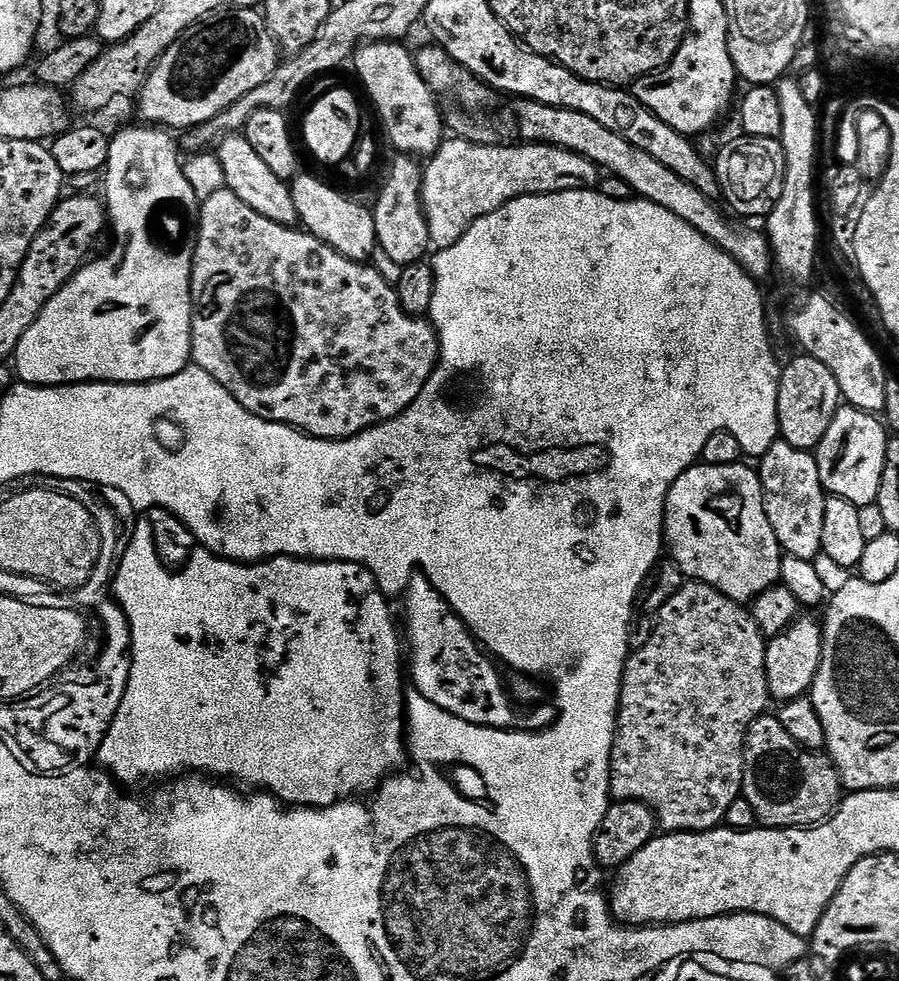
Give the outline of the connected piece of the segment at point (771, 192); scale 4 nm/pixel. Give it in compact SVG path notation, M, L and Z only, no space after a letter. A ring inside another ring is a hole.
M743 134L737 135L737 137L737 140L730 141L729 144L717 154L716 160L714 159L716 183L720 186L720 196L722 197L723 203L727 205L729 209L732 207L733 210L737 212L737 214L735 213L737 217L760 216L760 218L767 218L774 210L774 206L778 206L778 198L782 198L782 186L786 186L786 154L784 153L784 148L780 145L779 140L775 140L774 138L754 138L753 136L745 136Z

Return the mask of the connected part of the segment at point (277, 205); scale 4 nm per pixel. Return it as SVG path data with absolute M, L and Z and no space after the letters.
M243 134L223 137L214 154L218 162L222 162L222 174L228 191L238 194L238 198L242 198L250 210L258 210L262 218L270 218L270 222L278 222L287 228L296 228L300 224L298 206L294 206L294 194L289 181L278 178L278 174L274 174L274 170L262 162L262 157L254 151L254 146L250 146Z

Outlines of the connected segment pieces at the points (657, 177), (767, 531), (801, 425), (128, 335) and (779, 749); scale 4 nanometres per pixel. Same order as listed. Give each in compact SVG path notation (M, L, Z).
M520 100L517 105L516 120L520 123L520 132L524 135L521 137L525 141L553 144L590 158L607 175L624 179L639 199L654 202L662 206L662 210L670 210L670 214L678 214L678 218L694 226L698 234L734 257L751 274L753 280L764 282L768 275L773 275L772 247L768 245L767 235L761 229L759 232L756 228L743 228L735 224L740 223L735 219L727 220L724 217L725 209L713 197L702 194L702 190L686 182L686 178L678 178L670 166L662 166L658 158L650 158L646 150L638 150L638 146L631 144L625 136L614 134L614 130L606 130L606 126L602 126L602 122L594 122L590 114L578 114L574 110L546 106L533 100Z
M697 463L674 486L670 486L664 507L664 542L670 558L683 570L689 581L709 584L738 603L747 605L761 596L767 588L781 583L783 555L774 526L766 518L764 491L759 471L747 468L747 463L730 466L710 466Z
M799 354L789 364L783 365L778 386L778 426L780 439L790 442L798 450L812 452L826 438L826 430L830 430L830 422L834 422L834 414L842 406L842 397L838 378L830 374L818 358L807 354Z
M139 126L140 128L124 128L117 136L110 139L110 158L108 167L103 173L104 192L108 195L106 199L106 216L110 221L110 232L116 235L116 245L109 250L108 256L101 260L93 259L85 263L80 271L75 272L46 302L42 314L22 334L22 342L18 342L14 365L19 379L25 384L33 386L59 386L61 384L87 384L89 382L99 382L101 384L149 384L152 380L165 380L174 374L178 374L186 367L189 367L192 358L192 259L196 253L196 238L200 231L200 206L201 201L196 199L194 190L190 187L190 182L186 182L184 165L182 163L182 152L172 141L173 133L159 126Z
M775 715L759 716L744 738L744 790L754 806L757 821L765 828L810 828L823 824L840 807L840 772L831 756L807 752L786 730Z

